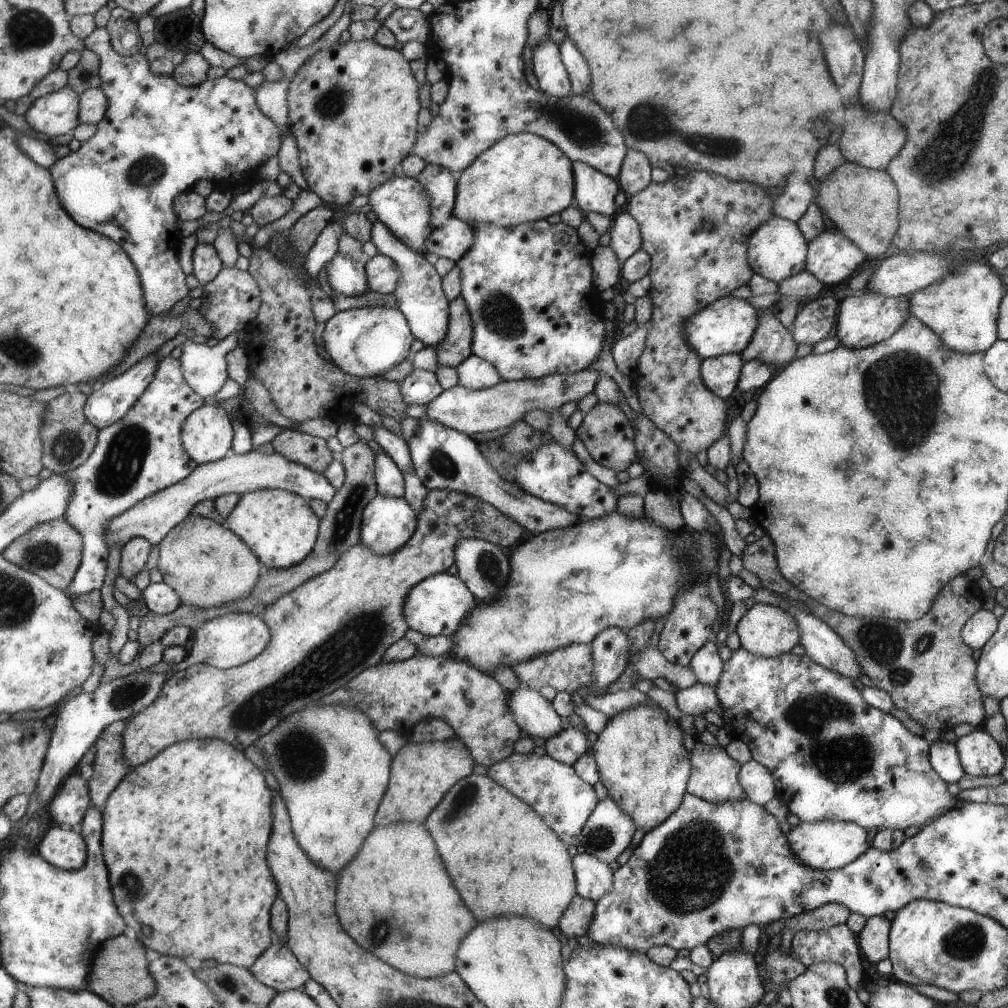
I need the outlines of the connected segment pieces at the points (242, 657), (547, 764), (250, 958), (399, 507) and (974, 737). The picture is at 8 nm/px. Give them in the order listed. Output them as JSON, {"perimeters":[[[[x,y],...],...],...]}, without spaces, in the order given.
{"perimeters":[[[[229,613],[214,618],[194,630],[190,655],[182,663],[173,667],[173,672],[182,671],[197,663],[207,663],[218,669],[230,669],[253,660],[270,643],[272,634],[269,625],[259,615],[249,613]]],[[[531,752],[527,754],[511,753],[505,759],[487,767],[486,775],[500,784],[503,788],[515,792],[519,800],[525,801],[567,846],[580,844],[582,828],[586,824],[591,811],[598,804],[598,797],[594,786],[587,784],[574,771],[572,766],[553,760],[546,754],[537,756]]],[[[191,739],[172,744],[155,758],[133,767],[123,778],[121,784],[107,799],[104,816],[104,835],[102,845],[110,868],[112,888],[115,888],[115,900],[123,912],[123,892],[125,892],[125,920],[130,932],[143,942],[153,956],[179,957],[180,959],[199,958],[215,960],[218,963],[235,964],[240,967],[253,966],[257,959],[271,946],[275,934],[272,928],[271,906],[280,895],[275,876],[267,864],[267,846],[273,834],[274,791],[265,780],[264,770],[257,768],[242,750],[235,748],[223,739]]],[[[376,494],[362,510],[362,524],[359,543],[366,545],[368,549],[373,549],[379,555],[397,551],[402,547],[410,536],[414,534],[417,527],[417,514],[413,506],[402,496],[388,497]]],[[[974,727],[972,732],[965,734],[954,742],[955,748],[958,752],[958,757],[965,773],[971,776],[993,776],[993,774],[1000,774],[1003,766],[1003,752],[1001,746],[990,735],[990,733],[981,730],[981,728]]]]}

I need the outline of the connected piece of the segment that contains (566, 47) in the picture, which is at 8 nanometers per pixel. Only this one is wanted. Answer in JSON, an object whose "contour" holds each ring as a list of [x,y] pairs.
{"contour":[[[567,38],[559,47],[560,57],[570,80],[570,92],[574,95],[582,95],[589,88],[589,68],[577,48]]]}

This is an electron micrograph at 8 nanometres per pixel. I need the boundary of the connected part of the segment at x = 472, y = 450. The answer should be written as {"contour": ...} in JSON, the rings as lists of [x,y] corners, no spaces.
{"contour":[[[422,417],[418,419],[415,434],[406,438],[406,445],[413,465],[413,472],[421,479],[423,486],[431,489],[445,489],[468,494],[477,501],[491,504],[506,517],[519,523],[529,534],[539,534],[549,529],[566,529],[583,520],[566,508],[528,495],[517,484],[509,482],[493,470],[485,460],[477,443],[462,432],[443,426],[440,422]]]}

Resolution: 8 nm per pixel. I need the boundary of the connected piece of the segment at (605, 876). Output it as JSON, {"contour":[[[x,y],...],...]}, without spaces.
{"contour":[[[587,853],[573,856],[575,873],[575,892],[580,897],[596,901],[609,892],[611,884],[611,870],[607,863],[597,860]]]}

